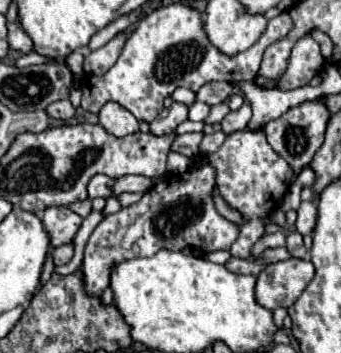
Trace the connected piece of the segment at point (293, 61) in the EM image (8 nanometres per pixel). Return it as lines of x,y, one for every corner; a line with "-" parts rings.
305,35
303,39
299,39
291,51
289,57
289,65
287,71
281,75
281,79
277,81
269,81
269,79
261,79
257,77
255,81
261,87
279,87
279,89
297,89
307,85
323,67
325,59
319,51
319,45
311,39
311,35

